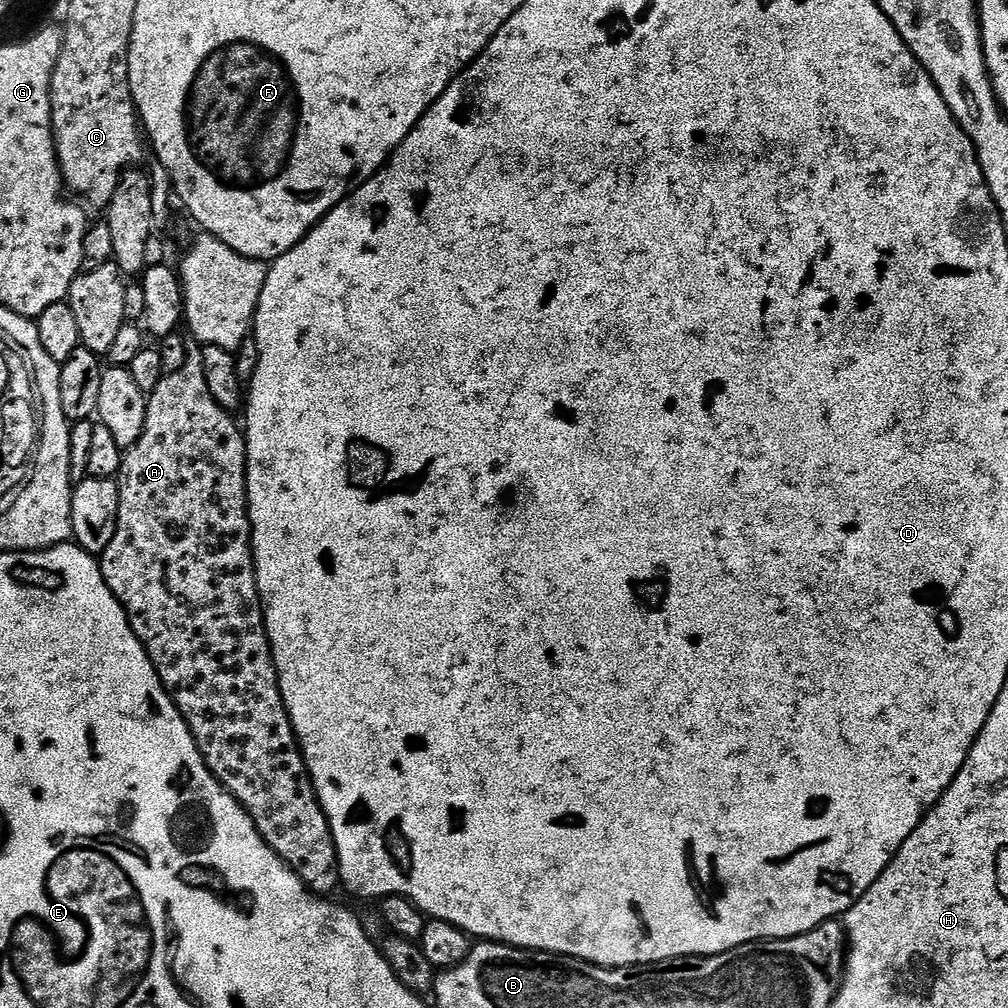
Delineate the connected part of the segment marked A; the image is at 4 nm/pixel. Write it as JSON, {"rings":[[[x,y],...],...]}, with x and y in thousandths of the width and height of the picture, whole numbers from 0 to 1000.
{"rings":[[[188,344],[184,361],[176,370],[162,373],[155,386],[146,390],[146,395],[145,423],[141,427],[141,435],[132,444],[124,447],[119,463],[121,475],[118,477],[119,501],[115,529],[109,542],[105,542],[103,549],[97,553],[99,564],[105,573],[105,581],[109,581],[109,585],[127,610],[129,621],[147,646],[147,651],[157,665],[160,677],[163,678],[163,684],[171,690],[171,695],[177,700],[181,712],[187,717],[190,731],[198,741],[198,747],[202,749],[204,760],[217,772],[229,790],[244,803],[252,819],[256,819],[262,834],[293,863],[303,879],[313,888],[324,890],[332,881],[338,880],[337,856],[325,813],[316,792],[313,791],[310,774],[306,771],[306,762],[302,758],[301,748],[298,747],[298,737],[294,734],[294,726],[282,699],[270,652],[270,638],[266,636],[266,626],[262,623],[262,600],[258,598],[254,563],[250,557],[250,523],[246,513],[246,442],[243,430],[235,414],[216,403],[216,399],[212,399],[212,391],[208,391],[208,383],[204,383],[201,344]]]}

